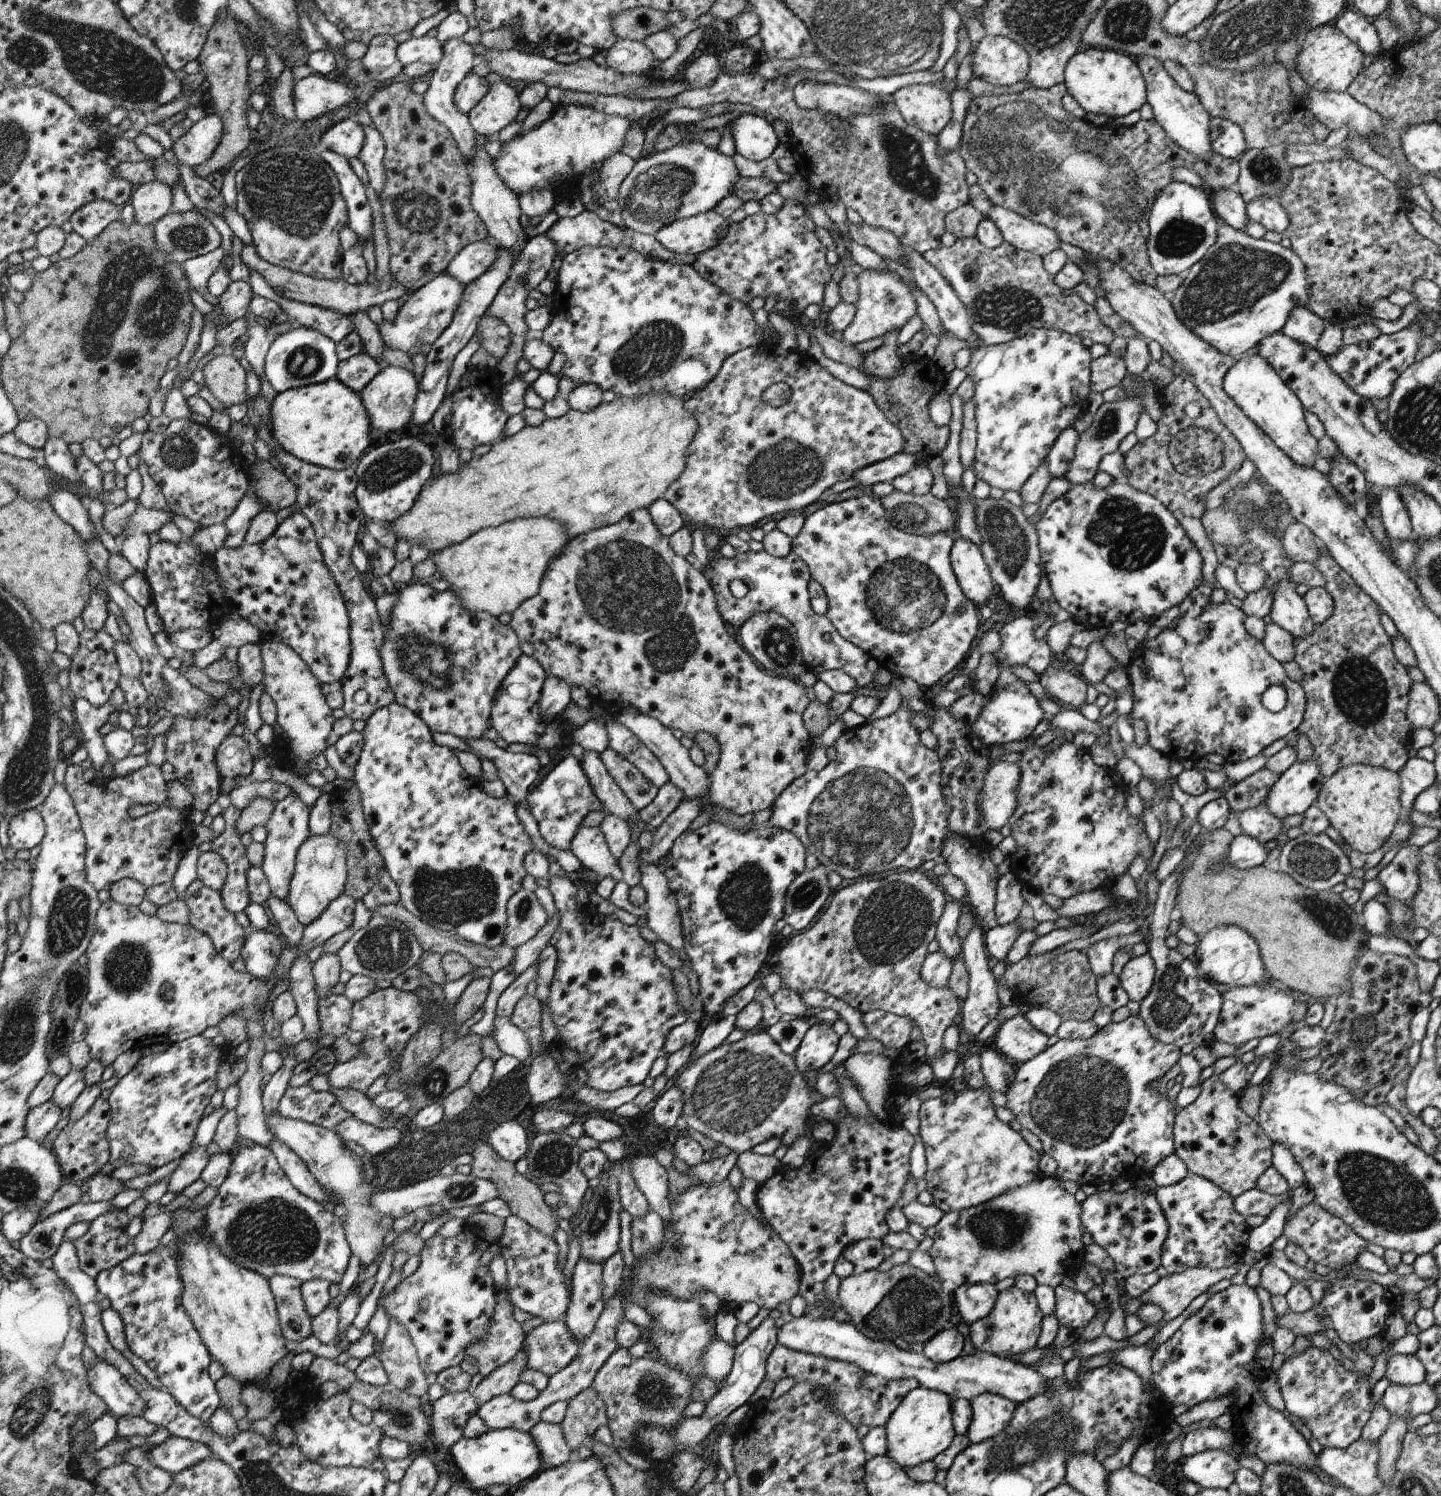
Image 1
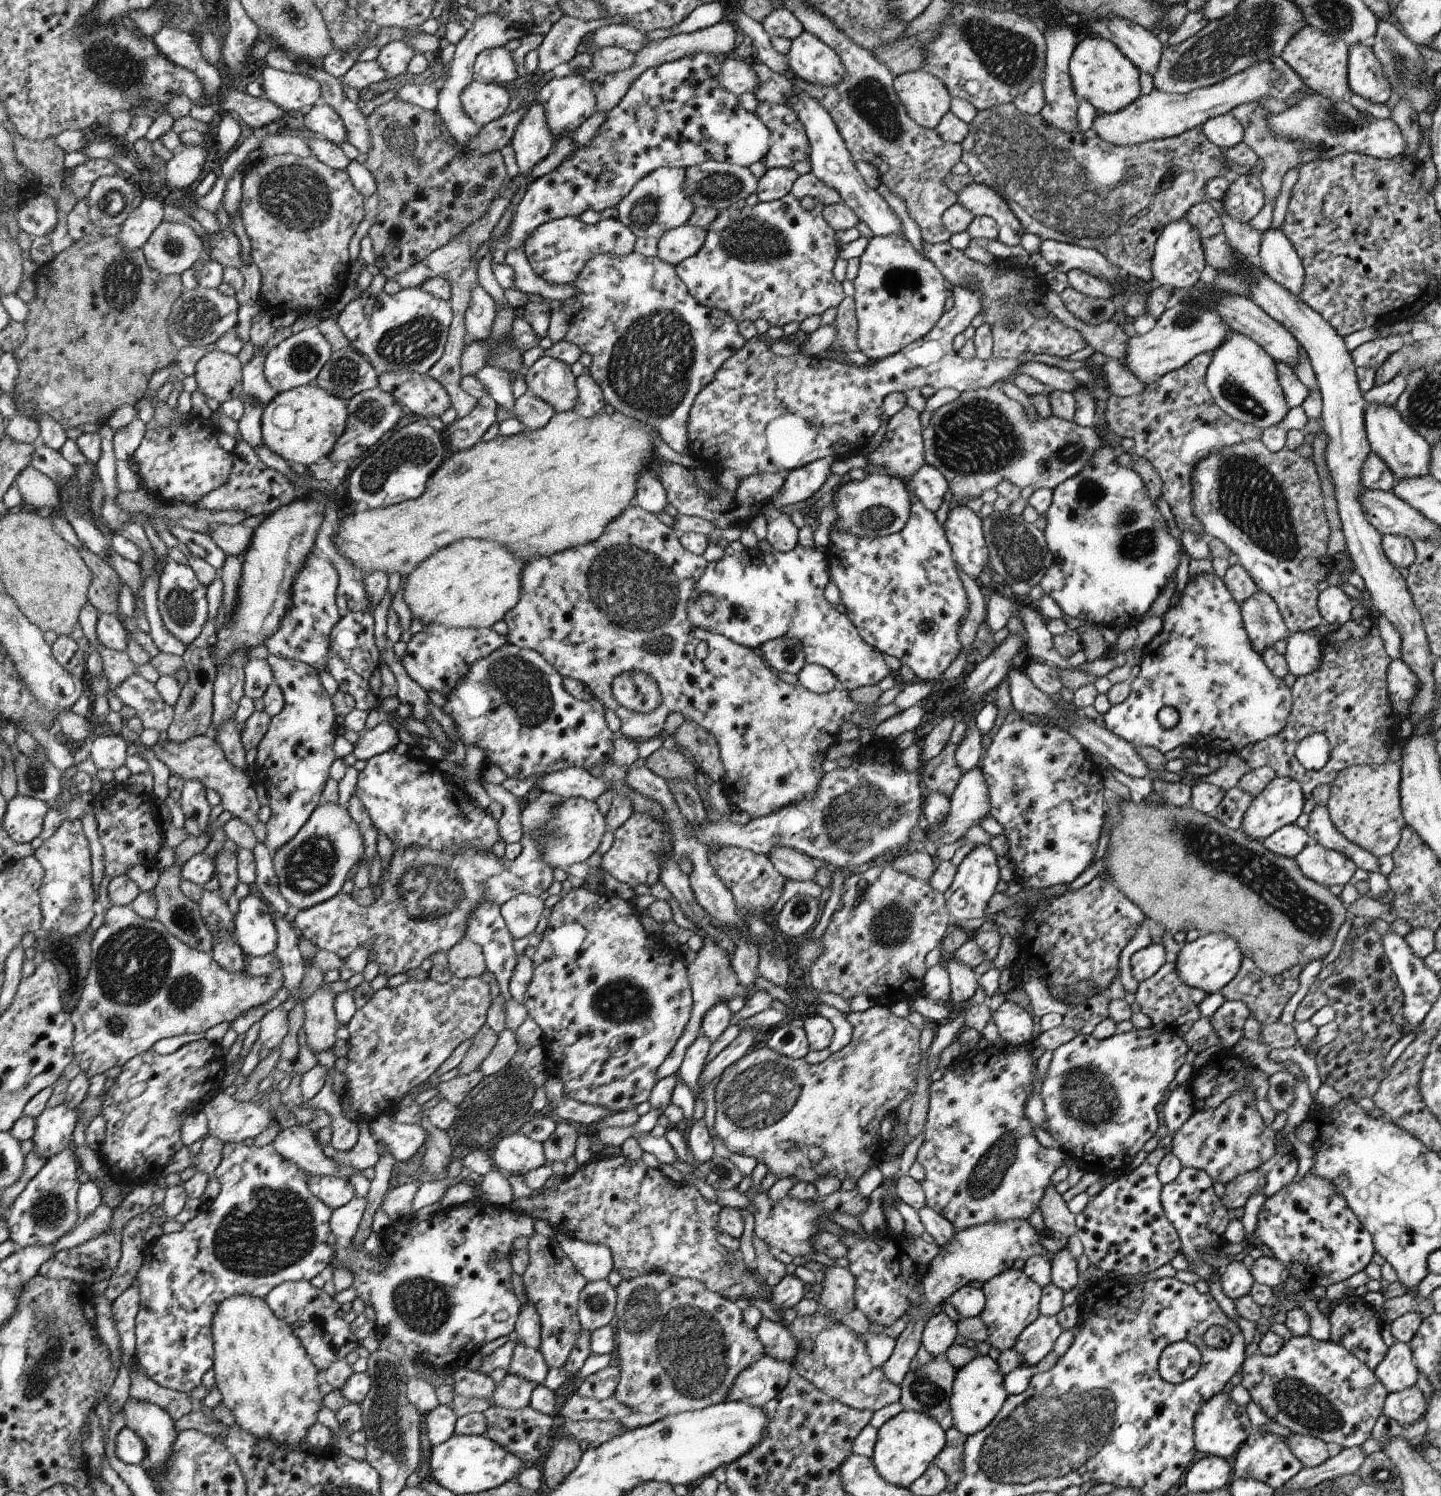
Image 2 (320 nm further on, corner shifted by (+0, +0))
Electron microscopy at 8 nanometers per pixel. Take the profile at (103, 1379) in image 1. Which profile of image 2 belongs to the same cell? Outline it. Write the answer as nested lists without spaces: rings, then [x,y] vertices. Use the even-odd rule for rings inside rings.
[[[129,1398],[123,1410],[126,1415],[126,1427],[130,1427],[145,1443],[147,1453],[141,1462],[148,1475],[162,1471],[171,1460],[173,1447],[176,1446],[177,1433],[175,1419],[163,1408],[134,1401]]]

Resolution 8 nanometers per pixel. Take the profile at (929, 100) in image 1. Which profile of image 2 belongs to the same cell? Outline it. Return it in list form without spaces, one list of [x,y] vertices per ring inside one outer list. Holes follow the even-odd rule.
[[[925,69],[899,75],[893,88],[912,121],[928,129],[936,129],[950,111],[950,94],[936,76]]]

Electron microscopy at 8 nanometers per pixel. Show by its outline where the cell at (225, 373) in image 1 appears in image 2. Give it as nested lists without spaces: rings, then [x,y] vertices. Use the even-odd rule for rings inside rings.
[[[222,350],[207,352],[196,364],[193,377],[208,399],[225,401],[243,398],[243,361]]]

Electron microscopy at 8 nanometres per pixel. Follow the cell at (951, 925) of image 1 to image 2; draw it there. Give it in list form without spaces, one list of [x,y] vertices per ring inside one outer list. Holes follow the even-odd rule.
[[[953,955],[946,956],[943,963],[951,983],[951,1002],[967,1004],[979,989],[979,976],[970,966],[960,964]]]

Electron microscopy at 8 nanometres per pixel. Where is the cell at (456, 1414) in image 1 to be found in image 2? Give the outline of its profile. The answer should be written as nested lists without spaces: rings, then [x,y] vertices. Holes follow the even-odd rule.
[[[439,1404],[437,1408],[424,1416],[426,1417],[426,1436],[432,1447],[443,1444],[455,1435],[458,1417],[449,1404]]]

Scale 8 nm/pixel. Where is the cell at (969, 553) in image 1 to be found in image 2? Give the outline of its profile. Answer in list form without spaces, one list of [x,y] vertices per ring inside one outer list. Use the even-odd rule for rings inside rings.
[[[956,506],[949,510],[944,529],[956,564],[967,576],[978,580],[989,563],[981,517],[968,506]]]

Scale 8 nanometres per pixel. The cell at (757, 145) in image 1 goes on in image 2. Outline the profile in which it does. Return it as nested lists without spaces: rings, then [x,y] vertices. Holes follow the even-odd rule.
[[[698,52],[674,62],[666,62],[658,68],[648,68],[631,85],[622,101],[608,112],[604,124],[588,146],[579,146],[570,160],[564,160],[558,169],[527,186],[524,198],[513,213],[508,231],[509,239],[501,246],[506,251],[516,250],[524,246],[534,231],[546,222],[566,216],[579,217],[586,210],[600,212],[617,207],[635,189],[640,178],[662,166],[684,166],[690,169],[705,161],[717,161],[749,168],[764,160],[772,148],[772,132],[758,115],[743,108],[736,95],[719,85],[720,66],[724,58],[724,55]]]

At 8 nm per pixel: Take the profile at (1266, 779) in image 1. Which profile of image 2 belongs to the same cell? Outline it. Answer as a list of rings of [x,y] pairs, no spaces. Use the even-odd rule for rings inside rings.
[[[1236,786],[1226,791],[1222,802],[1216,807],[1216,819],[1232,830],[1242,827],[1242,821],[1246,810],[1250,806],[1253,797]]]

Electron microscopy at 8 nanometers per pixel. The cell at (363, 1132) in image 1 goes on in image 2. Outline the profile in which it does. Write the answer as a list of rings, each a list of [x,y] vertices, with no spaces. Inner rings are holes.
[[[387,1113],[378,1116],[376,1122],[370,1122],[367,1125],[376,1144],[382,1142],[397,1162],[410,1161],[419,1154],[421,1149],[424,1149],[426,1130],[418,1123],[400,1123]]]

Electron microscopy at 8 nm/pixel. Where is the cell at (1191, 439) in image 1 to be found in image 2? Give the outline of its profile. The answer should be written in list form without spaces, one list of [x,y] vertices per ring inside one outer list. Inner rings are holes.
[[[1200,354],[1179,370],[1168,372],[1142,394],[1120,397],[1111,395],[1106,402],[1105,418],[1109,430],[1120,438],[1133,438],[1132,452],[1146,458],[1162,482],[1162,497],[1170,505],[1177,528],[1206,535],[1192,508],[1192,470],[1212,452],[1246,440],[1260,440],[1263,430],[1234,420],[1221,410],[1206,387],[1206,372],[1211,354]]]

